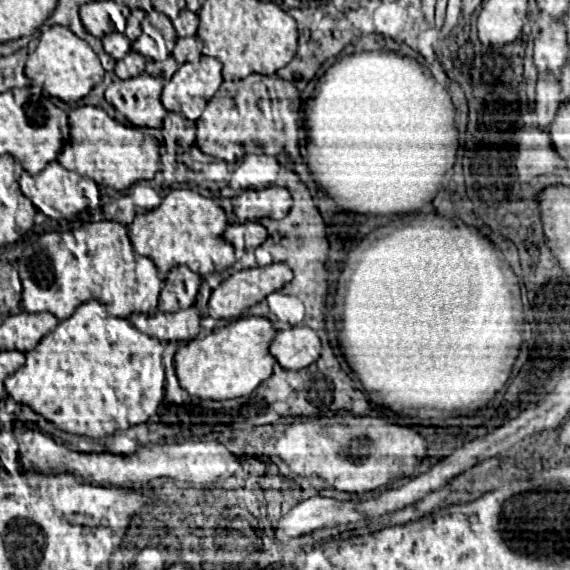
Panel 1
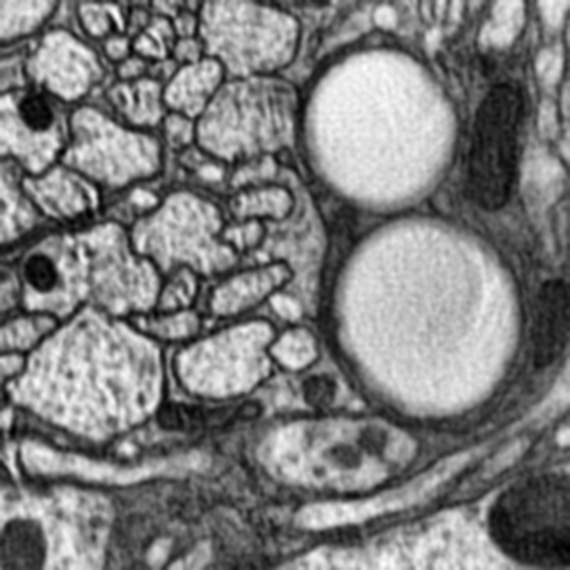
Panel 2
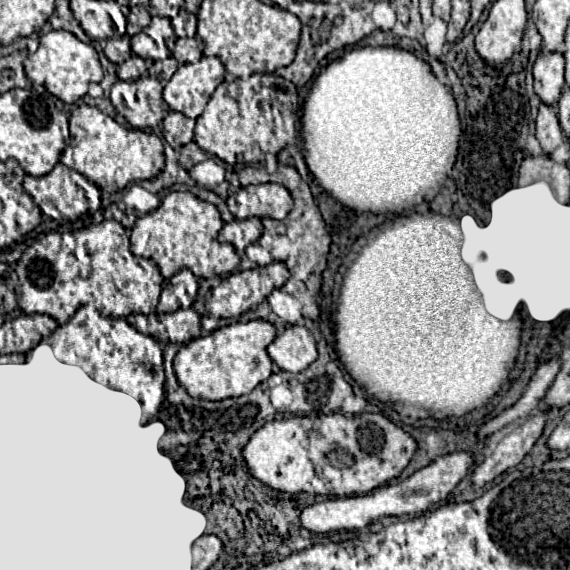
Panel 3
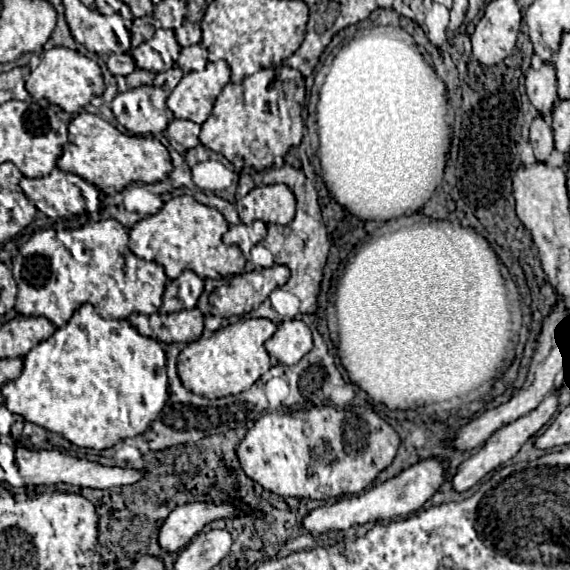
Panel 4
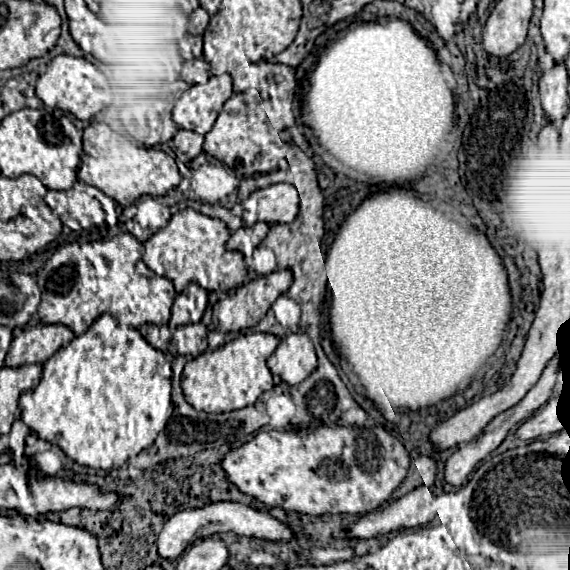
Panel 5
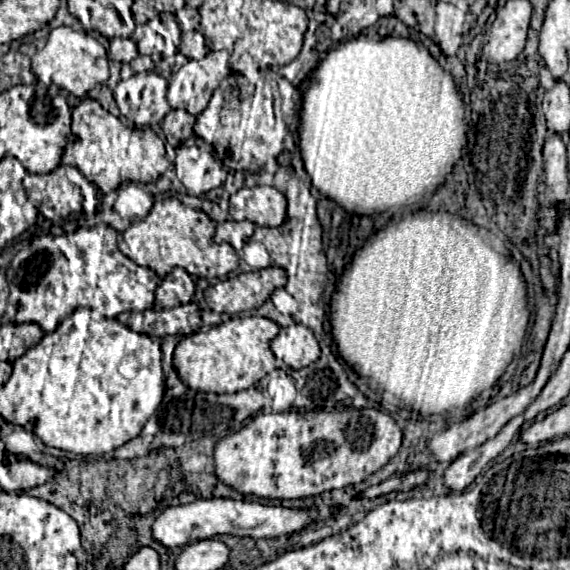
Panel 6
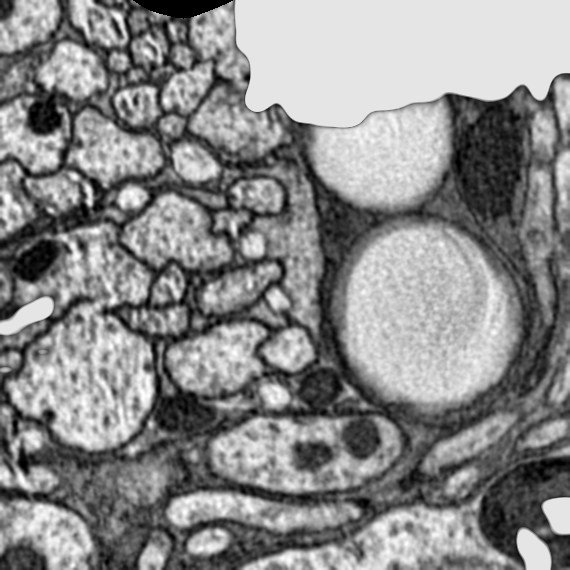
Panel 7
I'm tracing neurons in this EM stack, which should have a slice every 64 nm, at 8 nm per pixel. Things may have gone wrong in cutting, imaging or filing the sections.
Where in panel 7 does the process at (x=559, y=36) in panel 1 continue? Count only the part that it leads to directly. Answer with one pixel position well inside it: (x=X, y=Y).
(x=545, y=145)

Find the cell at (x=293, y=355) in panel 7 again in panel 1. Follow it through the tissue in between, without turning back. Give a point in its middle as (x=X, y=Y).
(x=298, y=348)

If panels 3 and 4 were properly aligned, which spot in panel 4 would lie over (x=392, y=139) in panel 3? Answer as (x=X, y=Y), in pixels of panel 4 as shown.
(x=393, y=132)

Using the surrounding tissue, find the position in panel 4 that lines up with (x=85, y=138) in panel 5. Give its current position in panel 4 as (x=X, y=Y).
(x=71, y=129)

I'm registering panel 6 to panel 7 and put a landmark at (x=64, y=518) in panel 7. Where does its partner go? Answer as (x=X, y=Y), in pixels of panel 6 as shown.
(x=45, y=514)

